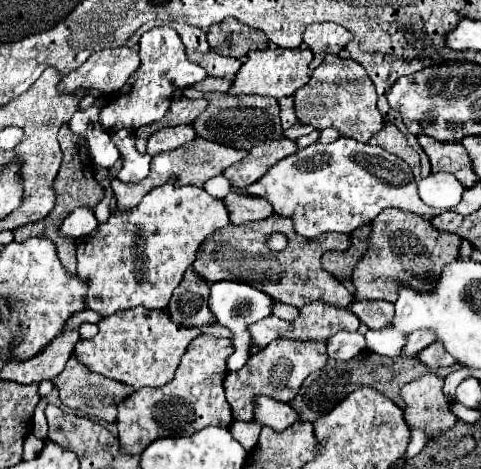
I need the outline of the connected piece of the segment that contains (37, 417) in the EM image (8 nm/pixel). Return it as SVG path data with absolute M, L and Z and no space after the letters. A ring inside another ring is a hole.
M41 398L38 405L35 408L32 418L32 434L36 437L45 440L48 434L48 424L45 416L45 408L47 402Z

